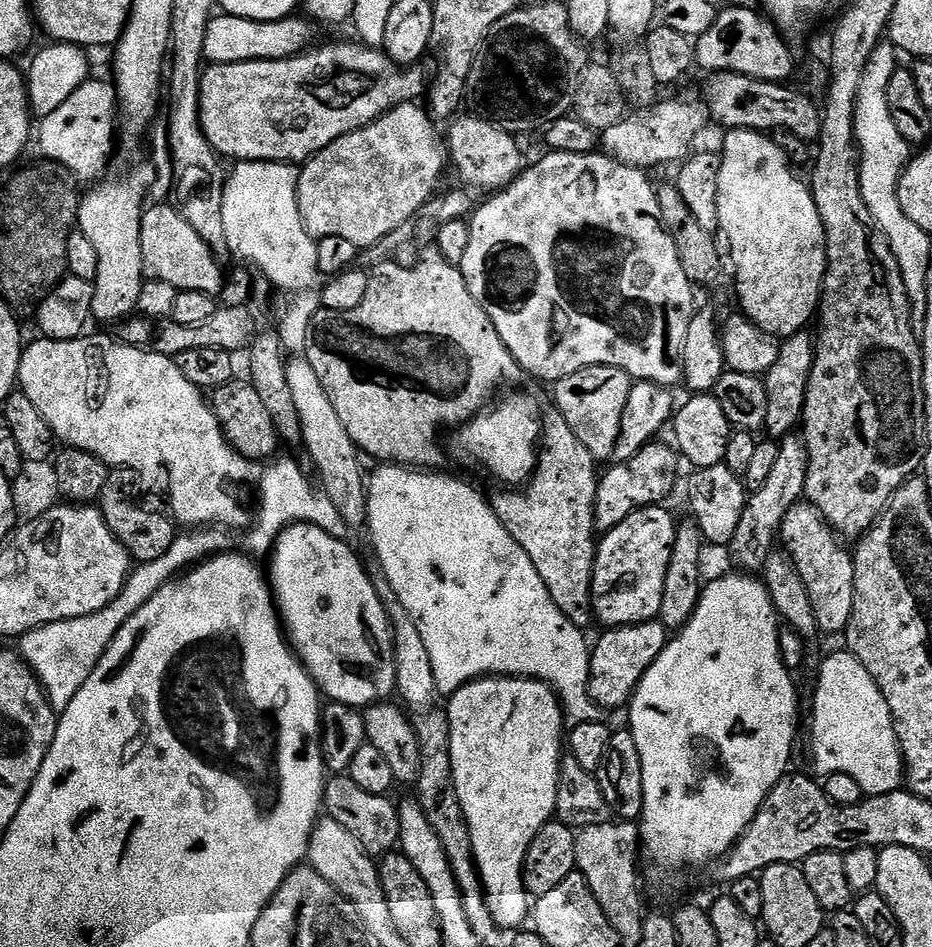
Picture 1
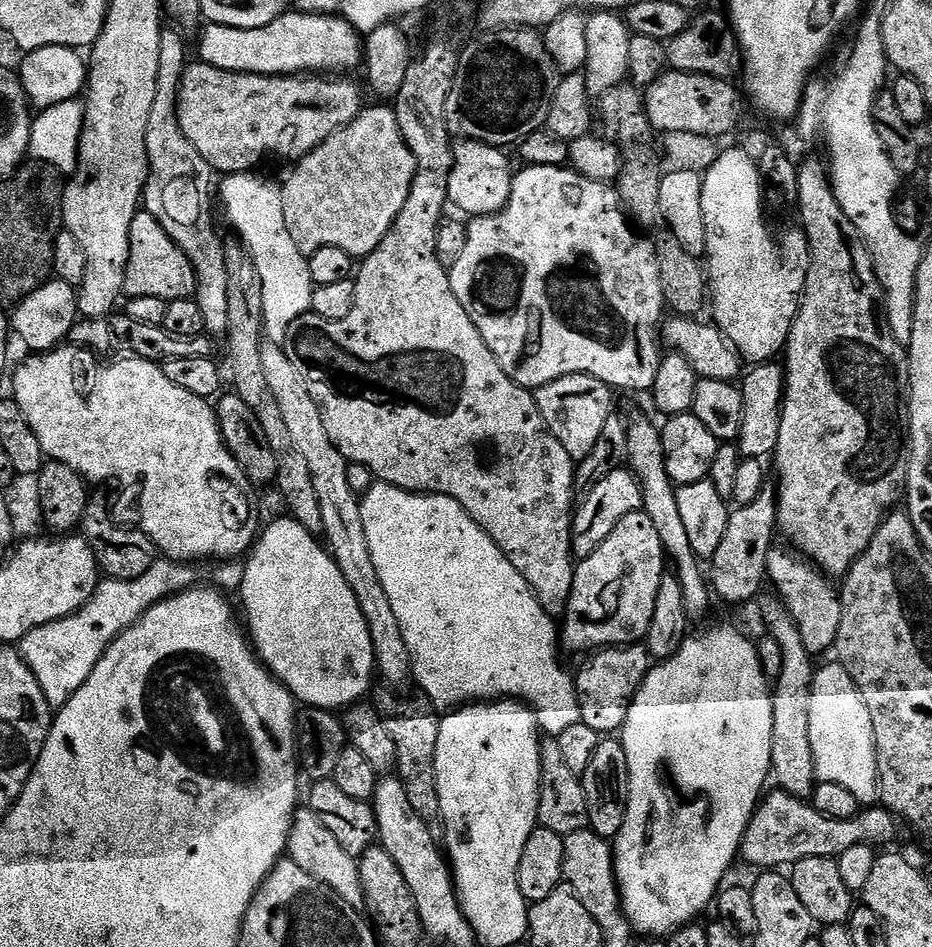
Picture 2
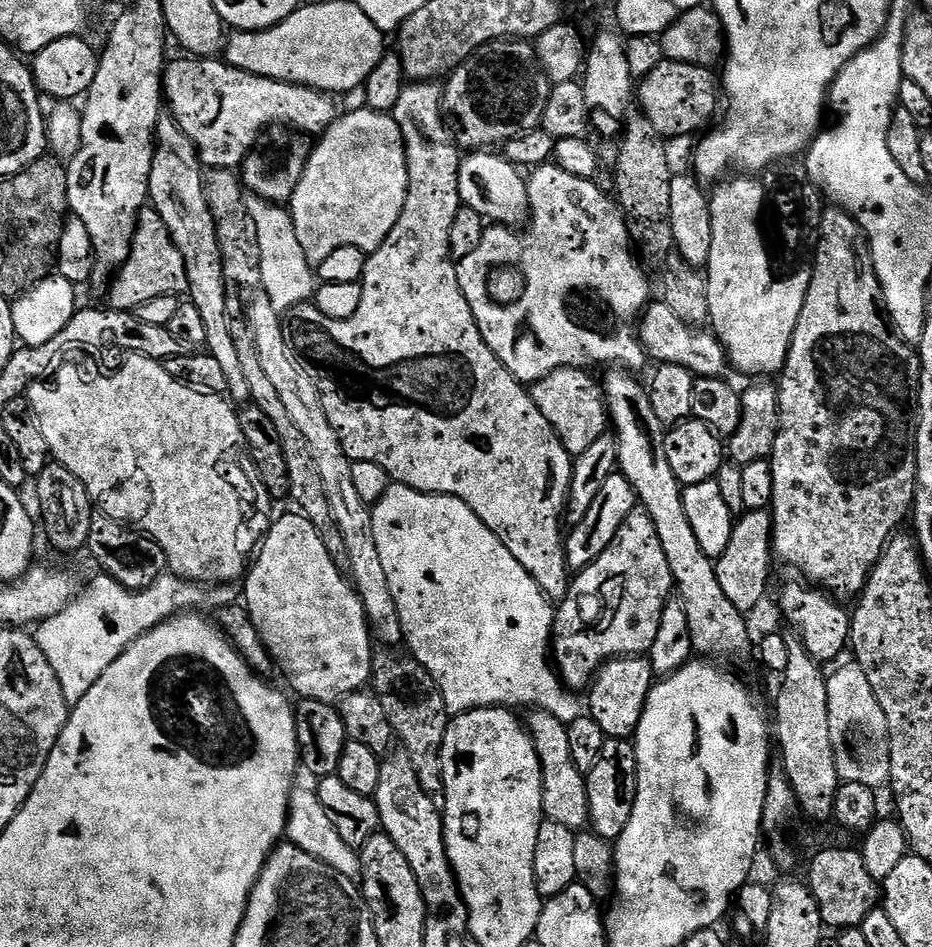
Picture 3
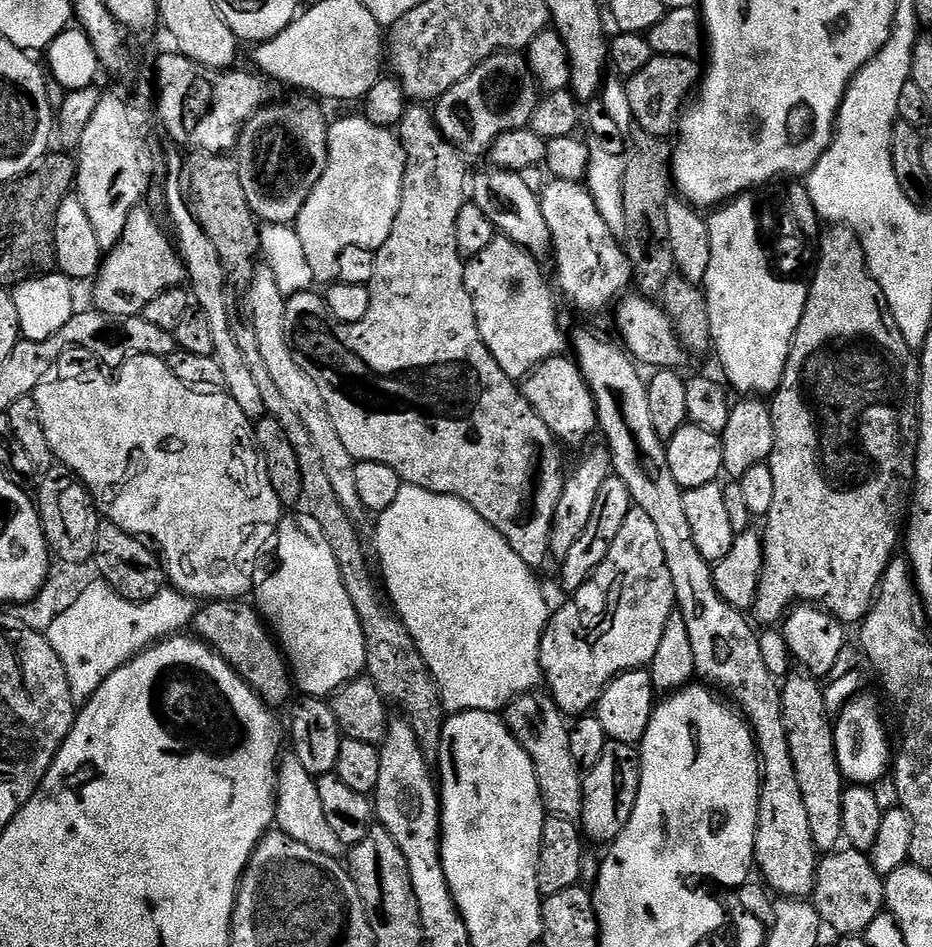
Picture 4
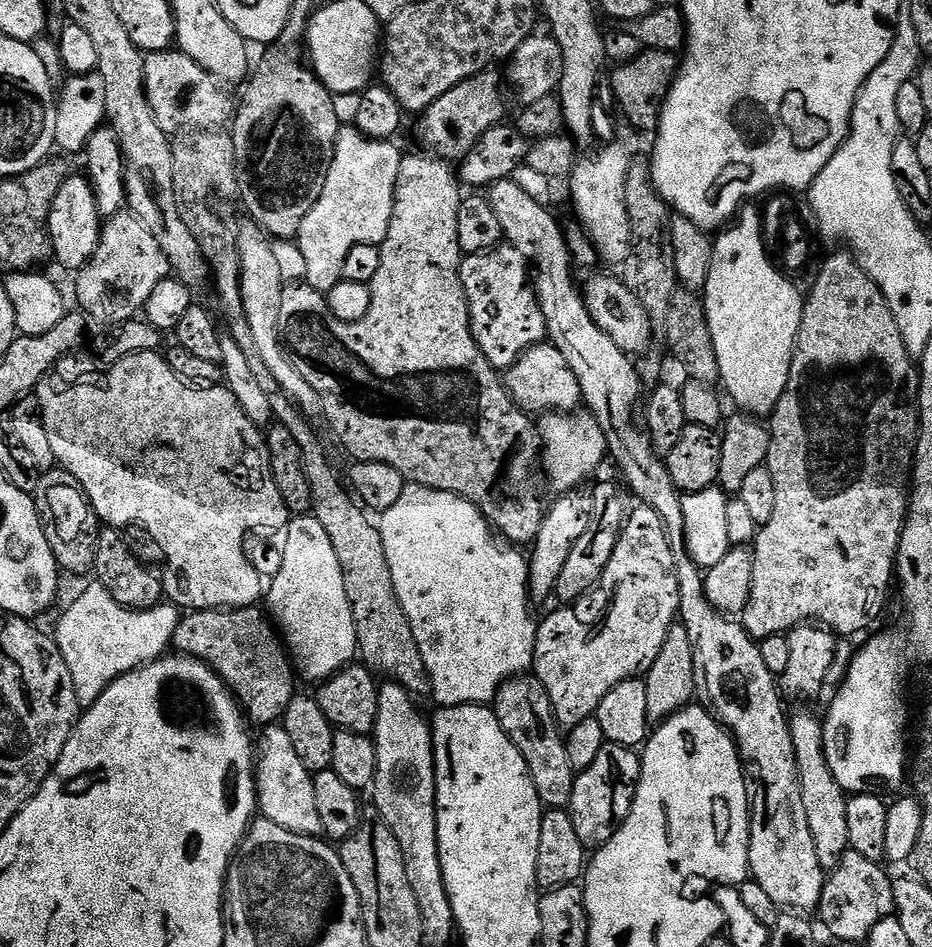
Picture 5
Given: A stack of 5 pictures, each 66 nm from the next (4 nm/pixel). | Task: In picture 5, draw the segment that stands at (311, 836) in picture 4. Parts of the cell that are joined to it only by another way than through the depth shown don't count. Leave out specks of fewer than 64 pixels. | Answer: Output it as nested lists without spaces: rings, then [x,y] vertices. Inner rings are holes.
[[[268,726],[263,729],[264,737],[258,740],[258,759],[256,762],[256,802],[261,817],[276,825],[282,830],[290,830],[290,834],[319,837],[322,833],[322,818],[318,818],[318,802],[314,799],[313,773],[302,766],[302,758],[290,743],[290,734],[286,734],[283,726]]]

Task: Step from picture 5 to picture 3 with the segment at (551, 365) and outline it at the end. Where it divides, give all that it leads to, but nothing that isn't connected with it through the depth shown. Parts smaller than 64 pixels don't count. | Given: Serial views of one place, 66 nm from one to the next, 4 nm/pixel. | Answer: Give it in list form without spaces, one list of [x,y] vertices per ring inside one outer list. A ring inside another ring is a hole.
[[[556,368],[530,388],[538,410],[546,414],[546,422],[550,422],[552,429],[559,434],[560,440],[573,458],[590,450],[590,446],[594,446],[594,442],[605,435],[610,424],[601,381],[595,380],[590,373],[591,371],[582,368]]]

